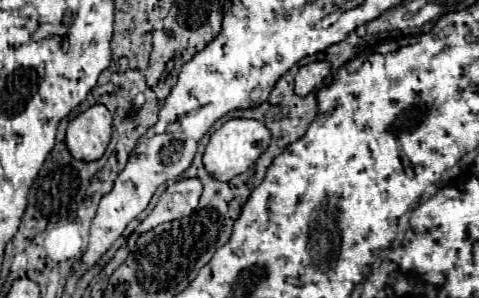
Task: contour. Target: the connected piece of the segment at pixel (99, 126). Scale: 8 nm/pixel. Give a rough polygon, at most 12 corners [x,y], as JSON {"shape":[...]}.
{"shape":[[103,104],[81,112],[67,128],[75,160],[99,160],[113,116]]}

